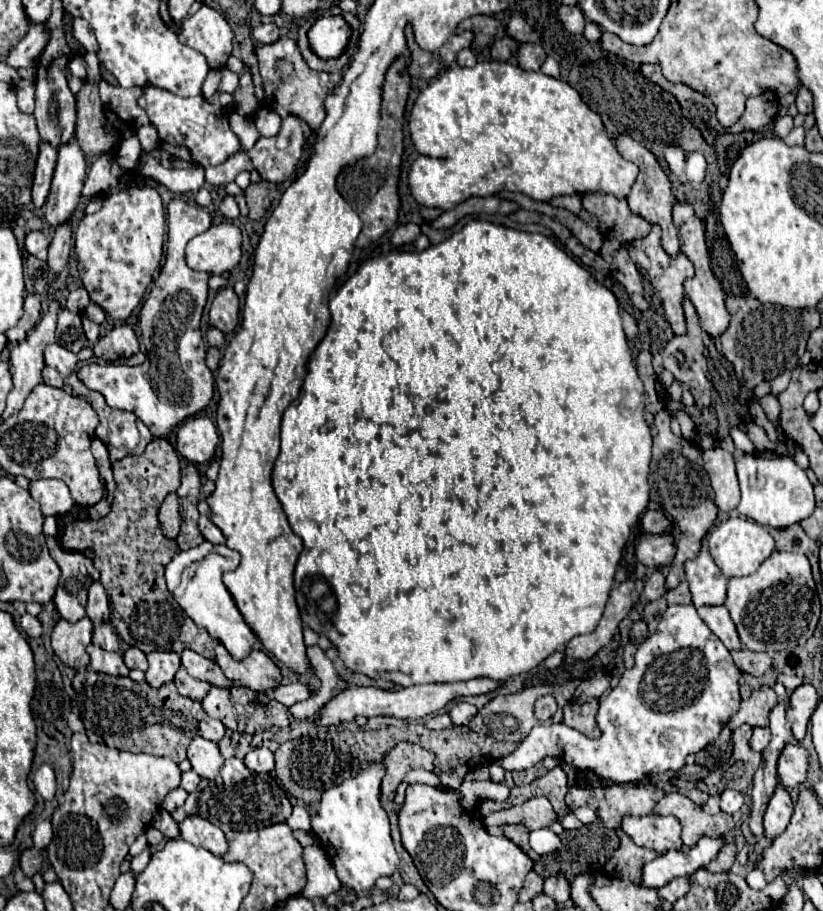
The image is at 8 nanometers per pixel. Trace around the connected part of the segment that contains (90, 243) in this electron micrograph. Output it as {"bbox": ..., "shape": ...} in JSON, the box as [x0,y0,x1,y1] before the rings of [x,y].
{"bbox":[74,188,166,320],"shape":[[[128,188],[110,194],[104,206],[84,216],[76,226],[74,250],[78,274],[90,300],[112,320],[126,320],[140,304],[152,274],[160,266],[166,234],[166,210],[154,188]]]}

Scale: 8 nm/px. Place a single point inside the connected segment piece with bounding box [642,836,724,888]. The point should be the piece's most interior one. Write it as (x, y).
(662, 869)

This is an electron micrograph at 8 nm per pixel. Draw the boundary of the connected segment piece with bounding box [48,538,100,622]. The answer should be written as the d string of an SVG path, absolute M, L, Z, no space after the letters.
M48 538L50 556L60 566L60 582L54 594L54 604L60 616L68 622L78 622L86 616L86 596L94 580L100 578L98 570L92 566L92 558L82 552L68 552L60 548L56 538Z

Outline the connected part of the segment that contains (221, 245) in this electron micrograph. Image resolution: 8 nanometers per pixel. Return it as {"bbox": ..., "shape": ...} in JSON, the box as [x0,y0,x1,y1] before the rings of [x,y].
{"bbox":[186,222,242,274],"shape":[[[230,222],[212,224],[208,232],[194,236],[186,246],[186,262],[192,270],[208,274],[230,272],[242,256],[242,232]]]}

